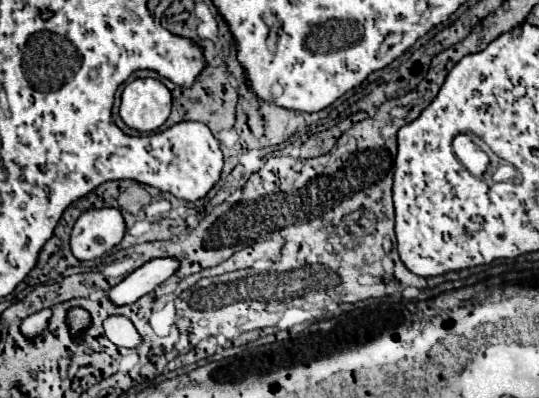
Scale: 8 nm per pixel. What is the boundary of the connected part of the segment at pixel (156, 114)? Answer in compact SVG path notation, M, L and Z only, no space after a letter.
M138 78L122 92L120 118L138 132L152 132L164 124L172 108L170 90L154 78Z

